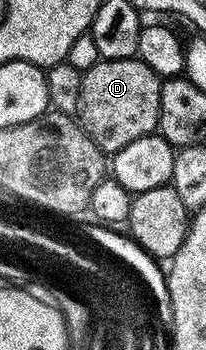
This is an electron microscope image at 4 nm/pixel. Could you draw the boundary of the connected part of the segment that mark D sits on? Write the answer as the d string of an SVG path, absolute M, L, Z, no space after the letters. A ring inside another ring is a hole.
M140 58L102 59L82 72L77 120L88 137L107 156L113 157L124 145L158 129L162 79Z

